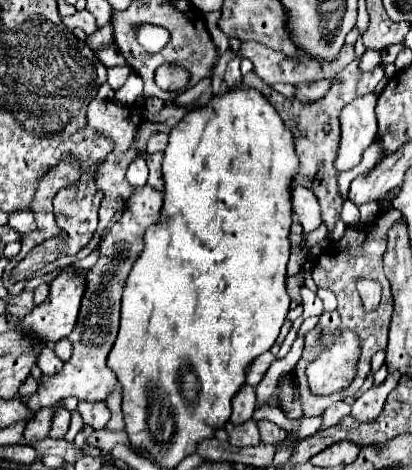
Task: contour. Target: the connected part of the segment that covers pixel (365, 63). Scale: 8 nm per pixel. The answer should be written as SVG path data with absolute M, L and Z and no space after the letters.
M366 50L364 56L360 58L360 70L362 72L370 72L372 68L380 66L382 62L382 52L372 52L372 50Z

